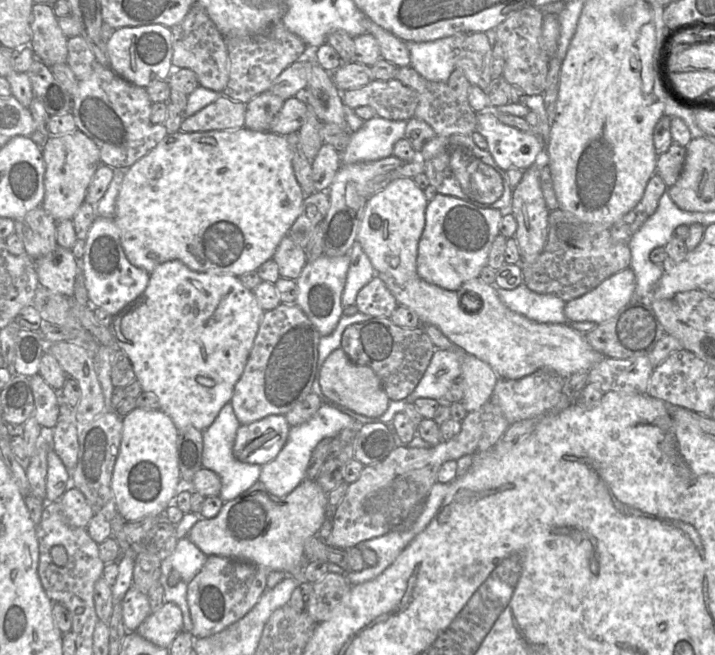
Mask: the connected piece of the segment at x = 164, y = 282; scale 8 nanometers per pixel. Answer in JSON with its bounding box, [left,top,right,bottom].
[111,260,264,431]

